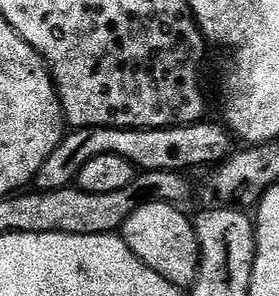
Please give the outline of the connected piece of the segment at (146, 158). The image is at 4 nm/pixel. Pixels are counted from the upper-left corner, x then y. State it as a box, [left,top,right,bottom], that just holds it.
[33,120,233,191]

